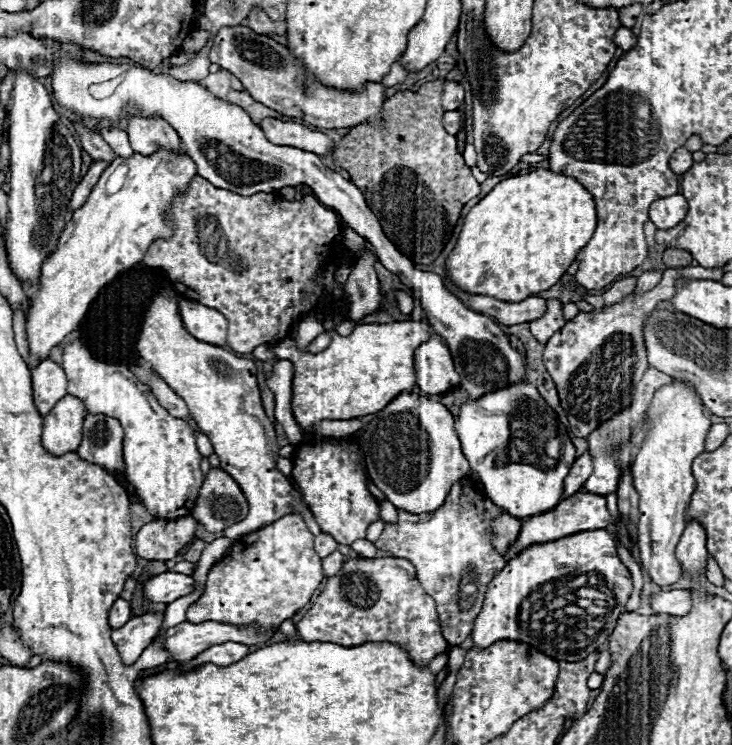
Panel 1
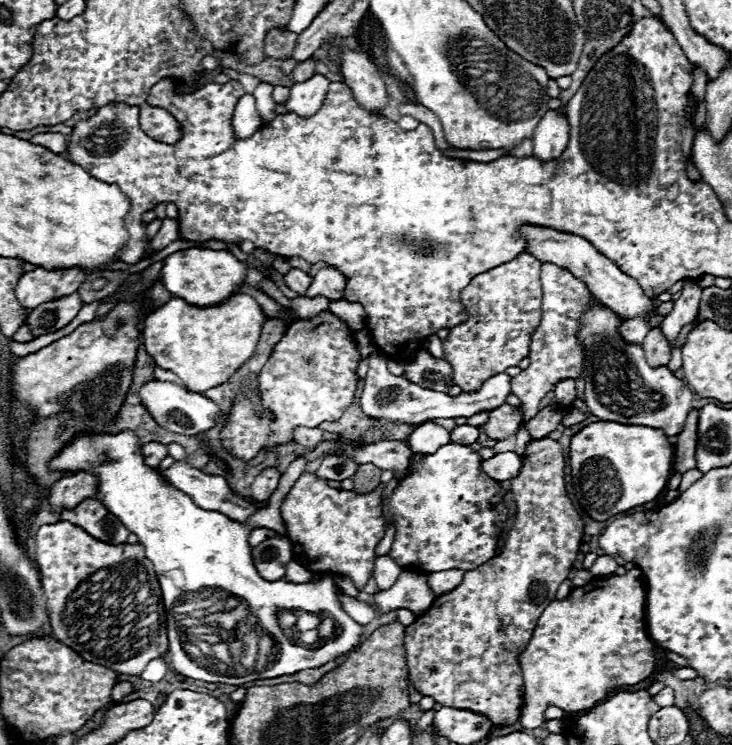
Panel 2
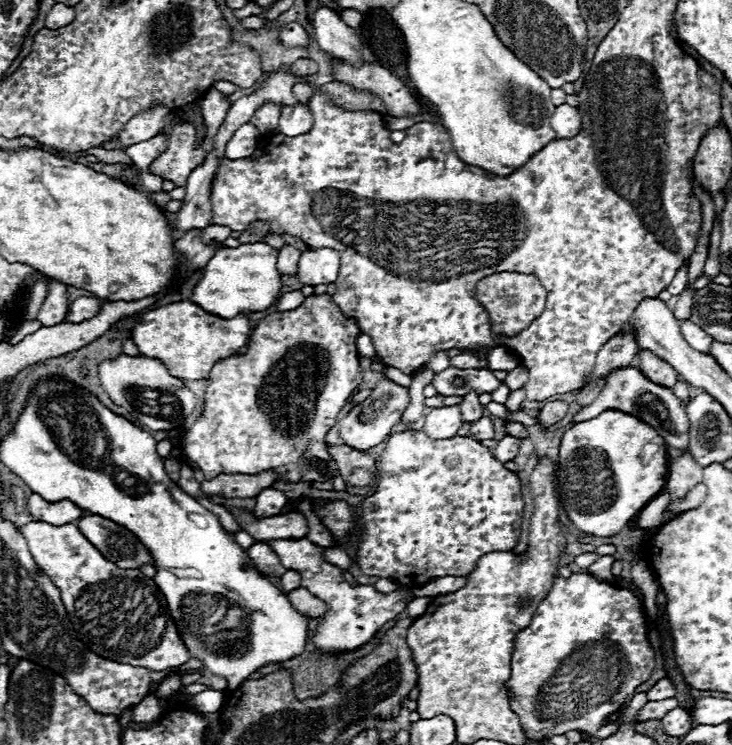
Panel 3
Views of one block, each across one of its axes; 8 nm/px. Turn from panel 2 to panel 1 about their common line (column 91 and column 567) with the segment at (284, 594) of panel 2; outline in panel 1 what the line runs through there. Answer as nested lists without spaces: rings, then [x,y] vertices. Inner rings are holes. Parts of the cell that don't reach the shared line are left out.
[[[524,380],[492,390],[476,400],[468,398],[456,416],[456,432],[462,442],[462,452],[470,462],[470,470],[478,474],[486,496],[506,514],[514,518],[528,518],[554,508],[562,500],[562,482],[576,460],[576,450],[556,412],[530,382]]]

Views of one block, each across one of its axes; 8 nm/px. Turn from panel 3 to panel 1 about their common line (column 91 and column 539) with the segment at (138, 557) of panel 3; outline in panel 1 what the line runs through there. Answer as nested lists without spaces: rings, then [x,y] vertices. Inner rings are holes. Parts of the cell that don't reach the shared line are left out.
[[[578,492],[566,500],[560,500],[556,504],[556,508],[532,516],[526,520],[526,524],[520,530],[518,542],[514,542],[514,546],[508,550],[508,556],[518,554],[518,550],[524,550],[526,546],[534,544],[534,542],[548,542],[550,538],[562,538],[566,534],[574,534],[574,532],[582,532],[582,530],[598,530],[598,528],[606,528],[612,522],[608,508],[606,508],[606,498],[598,496],[598,494],[590,494],[590,492]]]

